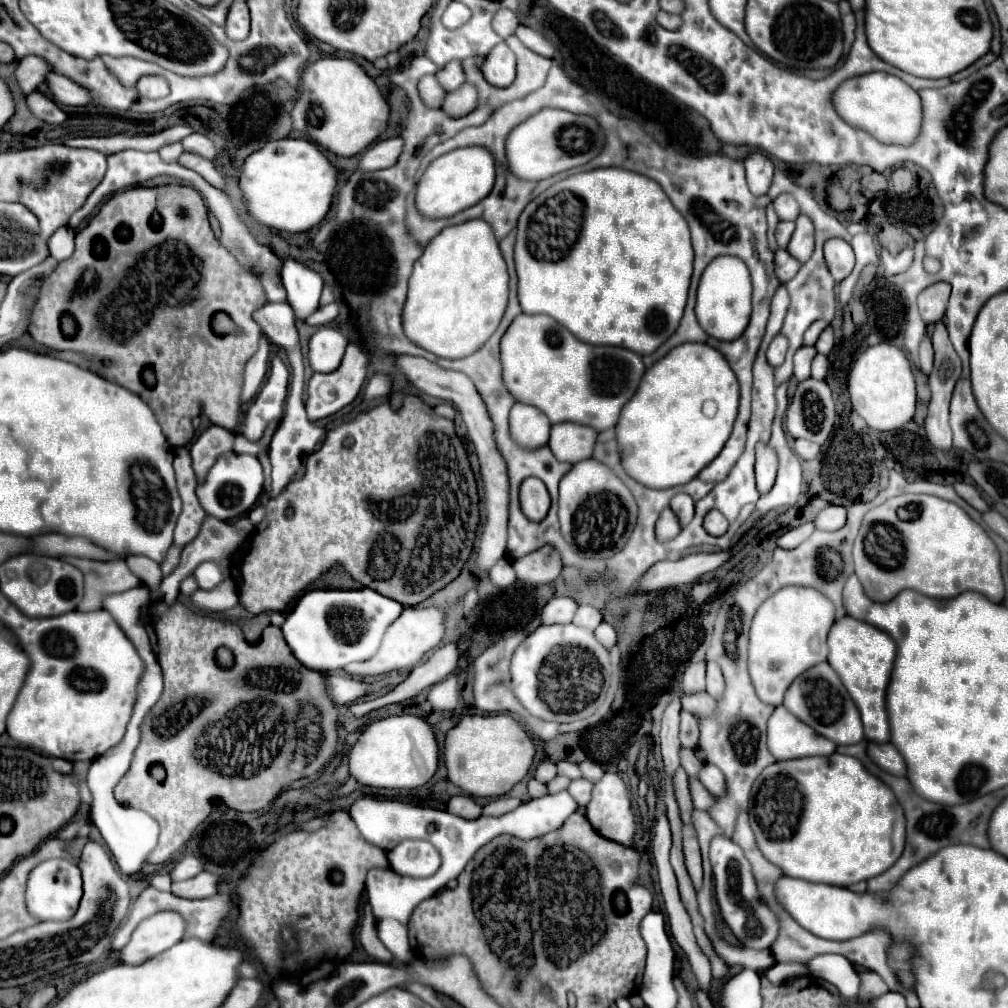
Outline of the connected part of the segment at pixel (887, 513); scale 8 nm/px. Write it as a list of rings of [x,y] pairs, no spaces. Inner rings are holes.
[[[900,494],[872,508],[862,520],[852,556],[854,572],[874,602],[890,602],[906,588],[932,598],[952,598],[966,590],[980,592],[992,602],[1004,598],[994,542],[960,506],[938,496]]]

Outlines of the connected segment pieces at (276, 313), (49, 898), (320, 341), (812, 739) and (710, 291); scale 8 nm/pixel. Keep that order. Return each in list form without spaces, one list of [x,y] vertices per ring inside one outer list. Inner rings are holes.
[[[266,302],[262,308],[258,308],[252,318],[262,328],[264,336],[282,346],[282,348],[294,348],[298,344],[298,332],[294,326],[294,314],[288,304],[274,304]]]
[[[50,858],[40,862],[30,874],[26,882],[26,910],[32,918],[46,922],[46,920],[68,920],[82,898],[82,878],[80,868],[66,858]]]
[[[322,326],[308,342],[308,360],[314,372],[332,372],[340,366],[348,340],[336,330]]]
[[[776,706],[768,718],[768,742],[770,754],[776,760],[794,760],[804,756],[828,756],[836,750],[836,744],[816,734],[810,726],[804,726],[796,716],[788,714],[784,706]]]
[[[718,256],[714,258],[706,270],[702,272],[700,284],[698,284],[698,294],[696,294],[696,318],[702,330],[706,330],[708,336],[722,340],[722,342],[732,342],[740,338],[744,332],[744,326],[748,326],[750,320],[750,294],[752,294],[752,284],[750,284],[750,274],[744,262],[736,256]]]

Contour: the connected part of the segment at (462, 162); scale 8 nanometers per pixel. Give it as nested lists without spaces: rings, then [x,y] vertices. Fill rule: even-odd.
[[[480,146],[456,148],[436,160],[424,170],[416,186],[416,208],[426,218],[450,218],[490,194],[494,186],[494,158]]]

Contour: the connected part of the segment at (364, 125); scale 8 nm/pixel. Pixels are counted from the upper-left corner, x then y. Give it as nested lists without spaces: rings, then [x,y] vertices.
[[[320,58],[302,72],[300,96],[290,112],[292,128],[308,134],[336,156],[356,156],[366,150],[388,122],[388,104],[378,86],[350,58]]]

